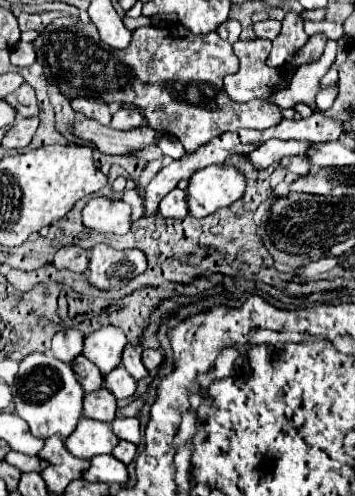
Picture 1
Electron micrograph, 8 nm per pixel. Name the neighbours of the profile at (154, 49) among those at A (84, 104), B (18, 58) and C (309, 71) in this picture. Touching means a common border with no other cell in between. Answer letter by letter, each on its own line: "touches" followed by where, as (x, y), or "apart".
A: touches (92, 98)
B: touches (34, 50)
C: touches (275, 104)

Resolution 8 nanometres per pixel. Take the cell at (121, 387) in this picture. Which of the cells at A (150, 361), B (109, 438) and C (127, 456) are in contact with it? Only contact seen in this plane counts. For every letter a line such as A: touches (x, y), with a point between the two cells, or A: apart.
A: apart
B: apart
C: apart

